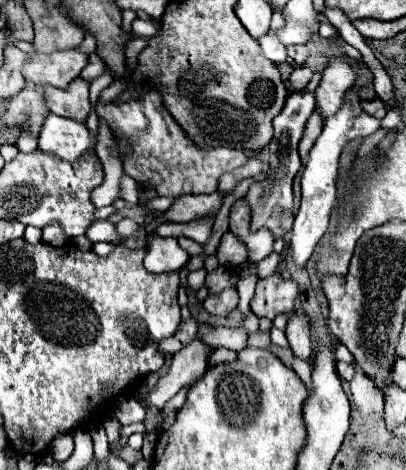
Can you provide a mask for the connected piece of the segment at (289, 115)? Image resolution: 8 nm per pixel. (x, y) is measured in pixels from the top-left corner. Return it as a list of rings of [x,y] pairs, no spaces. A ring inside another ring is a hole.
[[[310,91],[292,93],[292,95],[288,95],[284,109],[280,111],[280,115],[274,121],[274,137],[268,145],[272,171],[268,171],[268,177],[264,181],[252,185],[248,195],[246,195],[248,203],[252,207],[252,231],[266,227],[272,231],[274,237],[284,237],[286,231],[292,227],[292,221],[294,221],[294,215],[292,215],[292,205],[294,205],[292,203],[292,181],[294,181],[294,175],[298,173],[298,169],[302,165],[300,157],[298,157],[298,143],[304,135],[308,117],[316,109],[314,105],[316,105],[314,93],[310,93]]]

